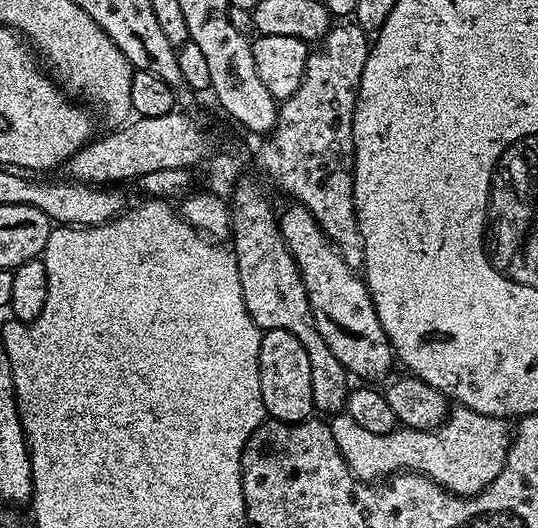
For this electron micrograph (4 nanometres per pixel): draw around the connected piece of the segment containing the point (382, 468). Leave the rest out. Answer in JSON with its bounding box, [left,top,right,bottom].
[328,407,511,496]

